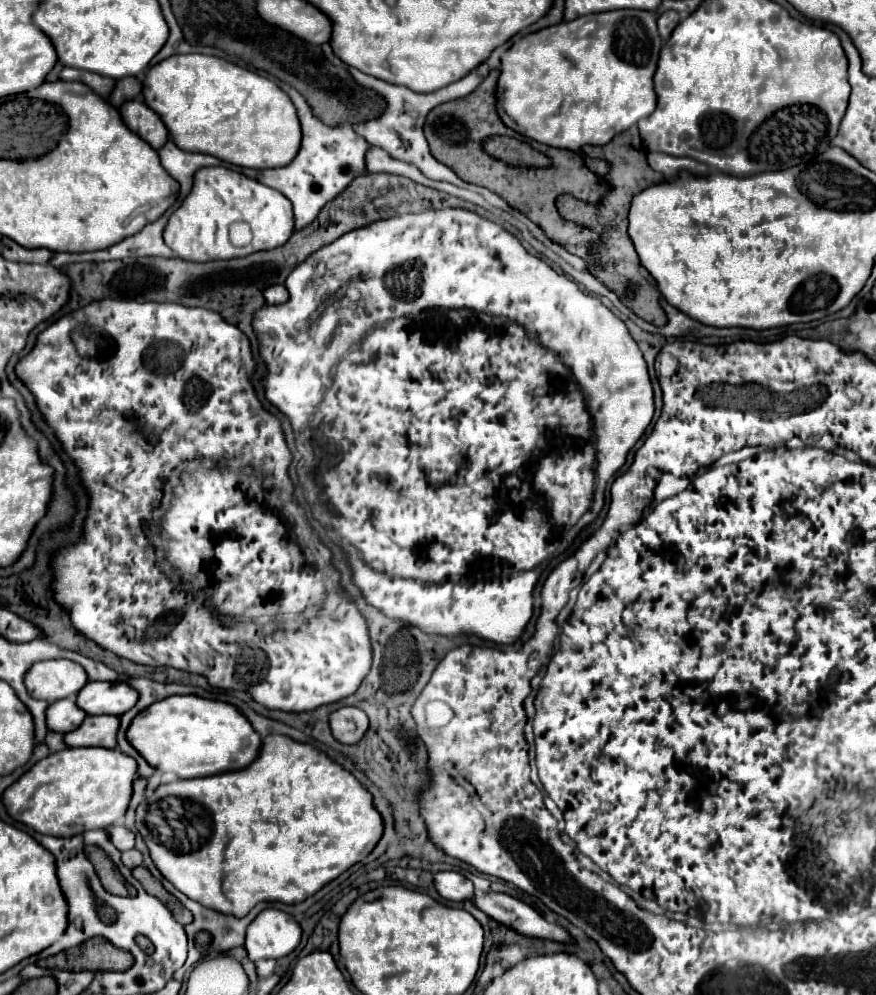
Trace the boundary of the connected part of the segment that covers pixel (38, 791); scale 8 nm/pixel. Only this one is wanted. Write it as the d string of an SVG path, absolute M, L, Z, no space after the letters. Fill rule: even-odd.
M62 749L40 759L2 795L8 815L42 835L72 837L118 823L130 803L136 761L118 749Z

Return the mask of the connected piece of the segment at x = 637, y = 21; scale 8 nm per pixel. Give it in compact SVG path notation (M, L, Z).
M614 9L592 13L576 21L562 21L518 39L504 55L496 87L500 119L516 133L538 143L578 151L582 145L606 145L614 133L622 133L656 109L652 77L662 41L656 29L656 13L640 9Z

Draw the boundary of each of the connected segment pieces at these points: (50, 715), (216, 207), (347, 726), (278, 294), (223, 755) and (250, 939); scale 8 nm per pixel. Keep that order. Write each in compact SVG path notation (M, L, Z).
M62 699L46 709L46 727L50 731L68 733L76 729L84 721L84 717L86 713L82 713L82 709L78 709L78 705L72 699Z
M202 167L194 173L194 183L188 197L170 215L164 229L164 243L186 261L216 261L230 257L246 257L246 253L254 253L258 249L274 249L278 245L284 245L292 231L292 205L282 193L226 167Z
M342 707L334 715L330 715L330 727L332 735L340 743L356 745L368 729L368 717L358 707Z
M272 285L270 289L266 289L266 303L268 305L280 305L280 303L286 303L288 301L288 289L282 287L282 285Z
M172 695L156 701L128 727L128 743L148 761L150 767L176 773L180 779L208 777L234 769L244 769L260 751L260 735L238 713L236 707L196 695Z
M264 909L248 927L246 951L252 961L280 959L296 949L302 929L292 915L278 909Z

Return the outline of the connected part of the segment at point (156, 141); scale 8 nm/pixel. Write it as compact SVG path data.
M142 99L126 101L118 111L124 125L132 133L138 133L138 137L150 143L150 147L154 147L156 151L168 141L168 129L164 127L162 119L148 105L144 105Z

